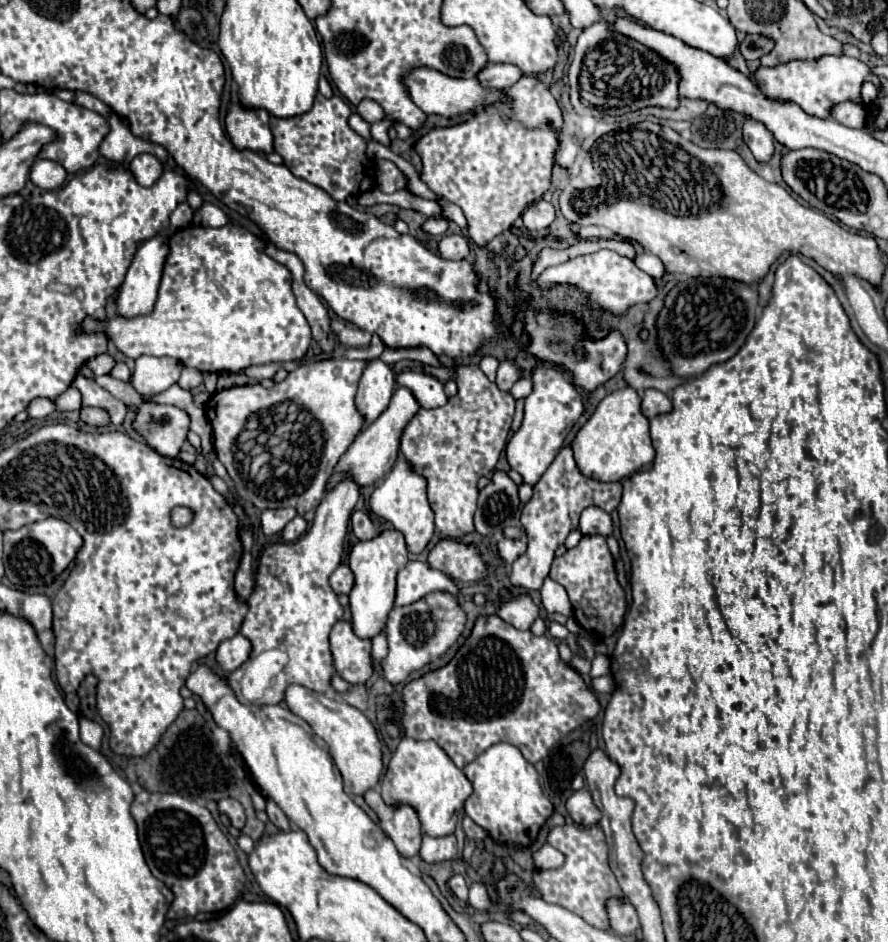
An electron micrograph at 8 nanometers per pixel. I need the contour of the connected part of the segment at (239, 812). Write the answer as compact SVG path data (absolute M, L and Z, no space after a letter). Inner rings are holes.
M224 798L224 800L220 800L220 802L218 802L218 812L220 812L220 814L226 814L226 816L230 818L232 826L238 828L238 830L240 830L240 828L244 826L244 822L246 822L244 808L242 808L242 804L240 804L238 800L234 800L234 798Z

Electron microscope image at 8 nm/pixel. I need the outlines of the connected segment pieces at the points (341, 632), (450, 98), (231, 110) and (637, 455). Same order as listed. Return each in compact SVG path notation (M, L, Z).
M340 620L330 632L330 648L334 656L334 666L338 676L350 684L366 684L374 674L372 642L368 638L358 638L354 634L352 622Z
M414 68L404 76L404 86L410 94L410 100L424 110L426 114L440 114L444 118L452 118L456 114L464 114L468 110L476 110L476 108L484 108L488 102L494 102L498 98L502 98L502 90L490 90L490 88L482 88L476 78L452 78L446 76L434 68Z
M232 102L226 112L226 132L236 148L254 152L272 152L272 132L268 126L270 112L264 108L246 108Z
M626 386L608 394L592 412L588 422L578 430L572 450L580 472L600 482L620 482L622 478L642 470L654 458L654 448L648 432L648 418L640 410L640 396Z

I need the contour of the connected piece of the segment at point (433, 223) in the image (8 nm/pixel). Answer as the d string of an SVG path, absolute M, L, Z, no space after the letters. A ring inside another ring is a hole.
M428 218L422 226L422 230L428 230L428 232L446 232L446 228L448 228L446 218Z

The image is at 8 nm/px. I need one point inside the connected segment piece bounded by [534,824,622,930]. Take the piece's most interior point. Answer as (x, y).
(585, 882)

